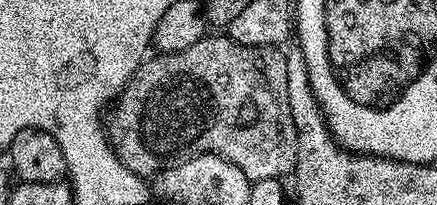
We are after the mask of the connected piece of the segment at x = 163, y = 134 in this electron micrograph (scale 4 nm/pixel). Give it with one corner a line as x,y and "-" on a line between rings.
205,34
201,40
194,42
194,46
186,46
186,50
156,54
151,58
145,59
138,71
128,79
128,84
120,91
119,97
111,109
111,112
113,112
110,139
117,154
120,156
120,160
127,168
134,170
134,174
145,178
152,178
171,161
168,159
175,154
177,148
178,151
184,152
180,154
213,152
216,156
221,156
230,162
234,162
234,166
238,166
238,170
242,170
242,174
246,174
246,178
253,182
262,178
280,180
284,178
287,172
288,175
295,173
296,159
298,158
298,134
294,126
294,114
290,110
290,98
286,90
287,55
279,47
255,48
254,46
242,46
238,42
231,40
226,34
216,34
220,36
212,35

